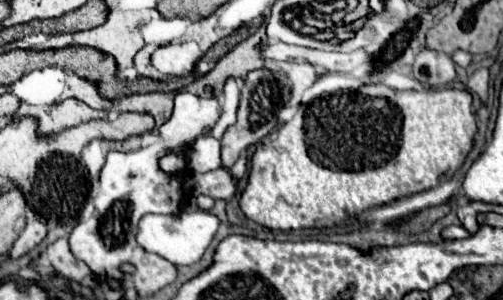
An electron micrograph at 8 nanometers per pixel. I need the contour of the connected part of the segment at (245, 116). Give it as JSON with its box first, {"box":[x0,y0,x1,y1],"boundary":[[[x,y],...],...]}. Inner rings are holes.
{"box":[221,69,291,167],"boundary":[[[261,69],[257,71],[257,75],[249,73],[247,79],[243,81],[243,89],[241,89],[241,101],[239,101],[239,109],[237,109],[237,123],[233,127],[227,129],[227,133],[223,135],[221,143],[221,159],[223,159],[223,167],[233,167],[233,163],[239,159],[239,155],[255,145],[257,141],[261,141],[263,137],[267,137],[275,125],[279,123],[277,119],[277,111],[281,109],[283,103],[289,101],[291,91],[285,87],[285,83],[279,83],[279,79],[283,79],[285,75],[279,73],[271,73],[269,69]]]}

